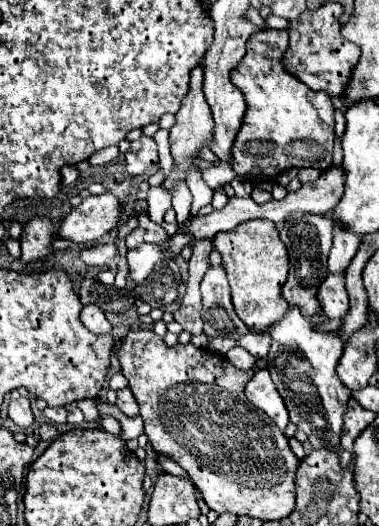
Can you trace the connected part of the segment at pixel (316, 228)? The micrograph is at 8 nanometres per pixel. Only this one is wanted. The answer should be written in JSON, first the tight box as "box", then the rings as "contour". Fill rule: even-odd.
{"box":[280,213,332,319],"contour":[[[294,213],[294,217],[286,219],[286,225],[280,229],[280,239],[284,241],[290,255],[290,275],[282,289],[284,299],[290,307],[296,307],[302,317],[314,319],[320,313],[320,305],[316,293],[320,283],[328,275],[328,253],[332,247],[332,221],[322,215],[310,213]]]}

